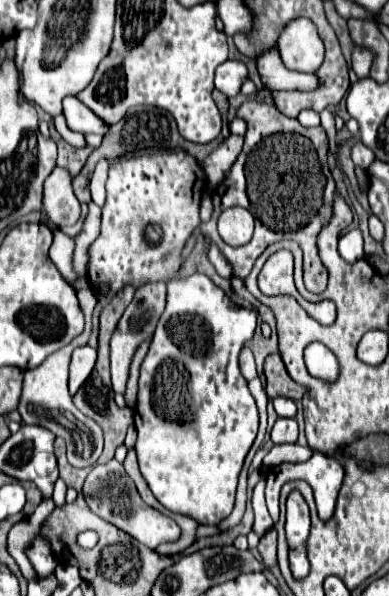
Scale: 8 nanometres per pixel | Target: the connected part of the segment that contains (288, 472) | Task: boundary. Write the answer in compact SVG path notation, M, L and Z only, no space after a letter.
M313 453L313 457L305 463L285 463L277 489L291 479L305 479L315 493L319 517L329 519L335 511L335 501L343 483L343 475L345 469L337 459L325 453Z

